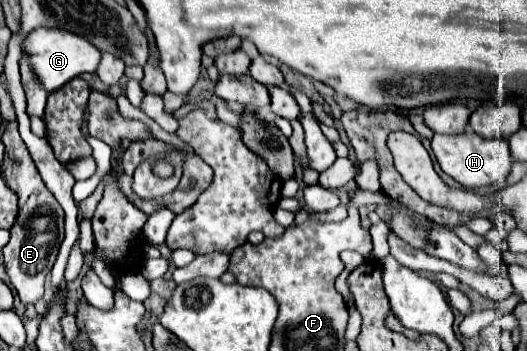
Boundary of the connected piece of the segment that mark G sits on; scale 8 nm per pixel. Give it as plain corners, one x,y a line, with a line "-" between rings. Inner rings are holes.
36,28
30,32
24,40
24,52
28,54
34,76
48,94
80,74
94,74
100,64
100,52
86,38
58,28

